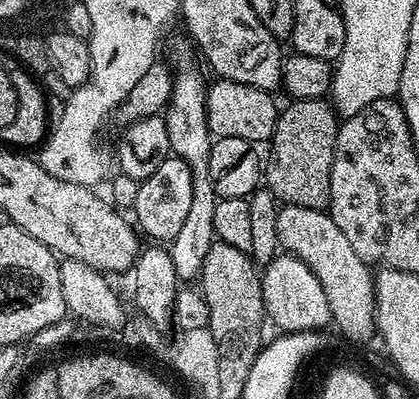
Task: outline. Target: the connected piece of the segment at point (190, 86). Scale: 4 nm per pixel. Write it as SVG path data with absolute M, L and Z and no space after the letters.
M182 58L178 62L182 71L174 74L174 91L170 97L170 105L164 111L166 127L168 128L168 140L175 158L182 158L192 172L192 205L184 220L183 227L170 244L173 256L173 264L181 281L186 282L192 278L197 279L201 275L203 262L216 241L214 237L213 217L215 216L215 204L217 194L212 188L211 174L208 172L208 156L212 145L212 135L208 128L208 116L206 115L207 79L202 79L200 71L194 67L190 58Z

